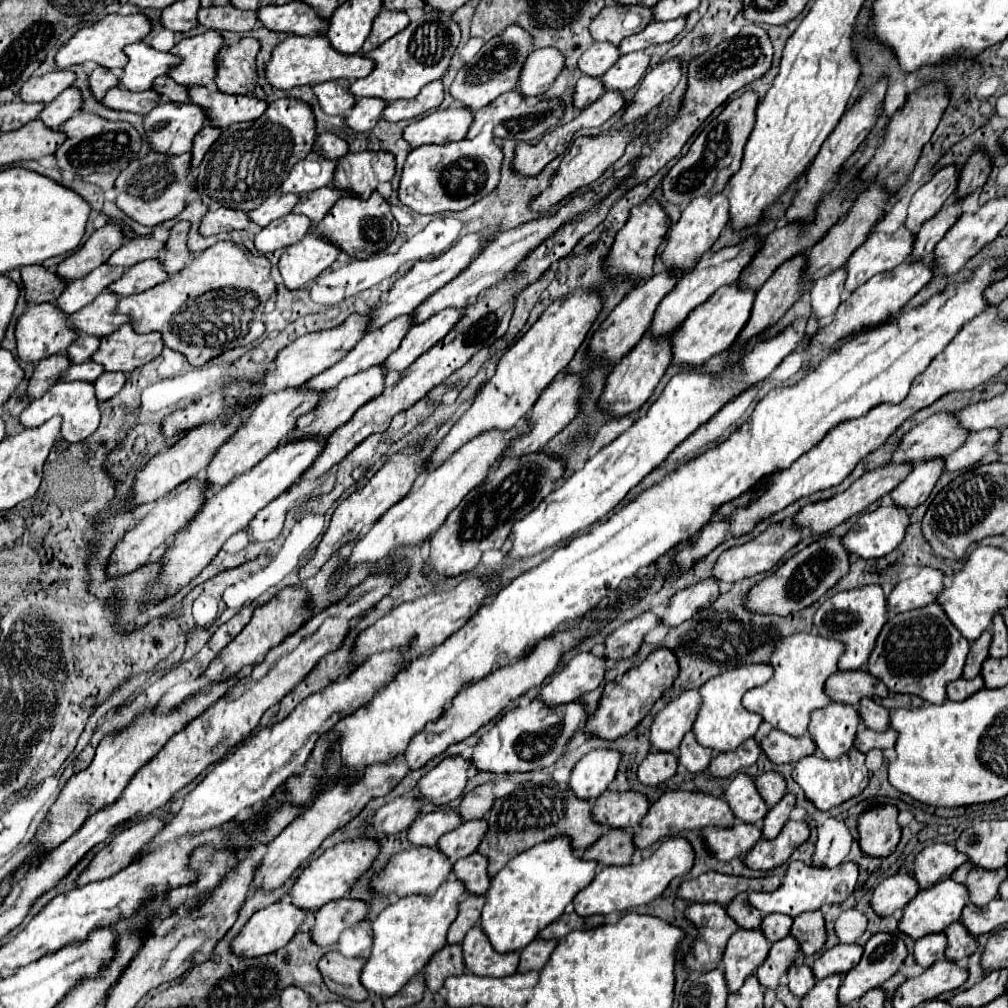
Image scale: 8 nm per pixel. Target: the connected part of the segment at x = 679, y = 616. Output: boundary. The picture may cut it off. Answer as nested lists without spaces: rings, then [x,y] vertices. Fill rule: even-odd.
[[[703,580],[699,584],[693,584],[669,600],[669,610],[659,618],[661,624],[675,628],[689,620],[697,610],[711,606],[719,594],[719,584],[713,580]]]

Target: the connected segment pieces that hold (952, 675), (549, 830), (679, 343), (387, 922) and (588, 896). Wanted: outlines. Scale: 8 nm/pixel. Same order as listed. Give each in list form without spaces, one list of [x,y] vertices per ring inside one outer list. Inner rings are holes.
[[[929,604],[905,614],[889,616],[875,648],[867,660],[867,672],[881,680],[891,692],[915,694],[929,704],[945,702],[945,686],[961,678],[961,670],[969,652],[969,642],[951,626],[949,618],[937,604]]]
[[[553,780],[519,784],[509,796],[493,802],[493,808],[485,816],[489,830],[481,840],[477,852],[489,860],[487,874],[489,876],[497,874],[511,858],[515,858],[523,850],[529,850],[535,844],[553,840],[557,836],[569,836],[571,846],[577,850],[589,848],[603,834],[603,826],[593,826],[593,822],[589,822],[589,810],[591,806],[587,800],[577,798],[573,790],[569,790],[569,786],[561,788],[561,784]],[[535,820],[549,820],[549,822],[535,822]]]
[[[739,280],[727,286],[721,286],[705,304],[695,308],[687,316],[687,320],[683,320],[681,326],[671,334],[673,336],[673,362],[701,366],[711,356],[727,350],[737,340],[739,332],[745,328],[745,322],[749,320],[755,294],[757,290],[741,288]]]
[[[449,876],[433,896],[405,896],[389,904],[373,922],[373,948],[361,970],[365,990],[389,998],[395,996],[413,974],[421,972],[429,958],[445,946],[447,930],[457,916],[457,900],[463,894],[465,888],[461,882]]]
[[[669,838],[665,840],[649,858],[641,860],[639,864],[627,864],[627,866],[605,866],[589,886],[585,886],[575,898],[573,898],[573,910],[577,916],[587,918],[593,914],[611,914],[611,912],[625,912],[629,908],[647,904],[663,894],[663,890],[669,886],[669,882],[675,876],[683,876],[691,870],[695,860],[693,848],[685,838]]]

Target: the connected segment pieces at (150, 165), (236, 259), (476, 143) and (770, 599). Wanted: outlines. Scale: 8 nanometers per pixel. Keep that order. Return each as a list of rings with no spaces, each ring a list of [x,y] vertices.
[[[149,152],[141,160],[133,160],[115,180],[115,190],[117,208],[143,226],[157,226],[175,218],[185,208],[187,194],[193,192],[193,182],[189,180],[189,152],[177,158],[161,158],[161,154]]]
[[[217,242],[207,250],[203,250],[197,258],[191,258],[185,270],[169,276],[159,286],[145,290],[141,294],[119,298],[115,312],[129,316],[129,324],[137,334],[159,332],[165,348],[183,354],[191,366],[199,368],[207,364],[211,358],[217,358],[231,348],[255,342],[265,332],[263,306],[269,294],[273,292],[275,282],[271,278],[271,264],[265,256],[253,256],[243,244]]]
[[[485,124],[473,140],[419,146],[405,160],[399,180],[399,202],[419,214],[461,212],[497,186],[501,162],[503,152],[493,142],[493,124]]]
[[[819,538],[799,554],[789,558],[775,574],[765,576],[761,582],[753,584],[751,590],[743,596],[743,606],[753,614],[777,614],[789,616],[799,612],[813,602],[817,602],[833,584],[837,584],[849,570],[849,554],[841,546],[841,538]]]

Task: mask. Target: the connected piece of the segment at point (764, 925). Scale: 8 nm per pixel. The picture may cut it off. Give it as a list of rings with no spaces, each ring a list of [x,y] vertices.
[[[771,914],[771,916],[765,916],[765,918],[763,918],[763,922],[761,922],[761,932],[765,934],[767,940],[777,942],[777,940],[789,936],[791,924],[793,924],[793,918],[785,918],[783,914]]]

